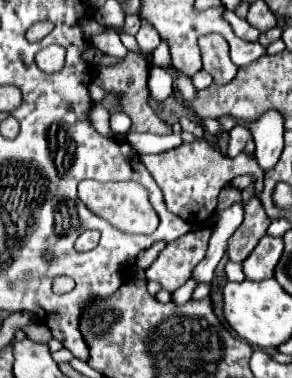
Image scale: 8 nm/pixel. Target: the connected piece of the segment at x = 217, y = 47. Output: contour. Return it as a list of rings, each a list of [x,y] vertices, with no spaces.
[[[209,34],[199,38],[203,69],[214,78],[214,84],[228,84],[238,68],[229,56],[229,46],[219,34]]]

